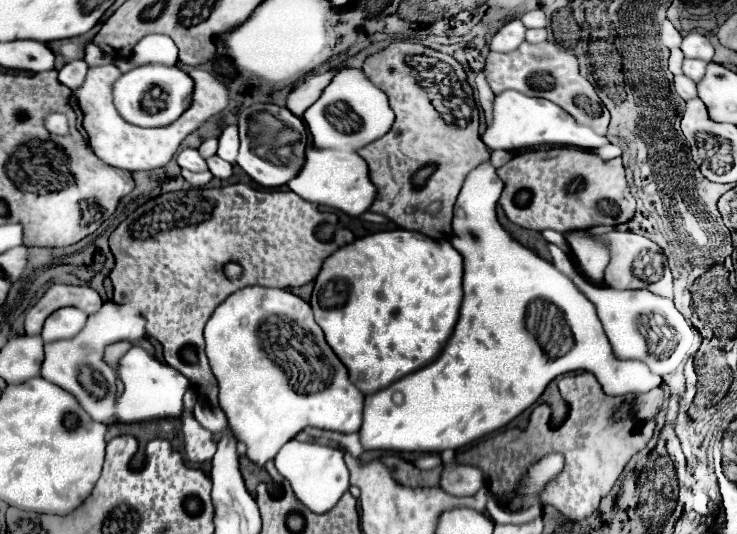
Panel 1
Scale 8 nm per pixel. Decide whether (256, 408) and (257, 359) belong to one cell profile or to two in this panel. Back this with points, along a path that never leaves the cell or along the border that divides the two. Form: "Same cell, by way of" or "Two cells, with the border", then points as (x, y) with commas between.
Same cell, by way of (264, 382)

